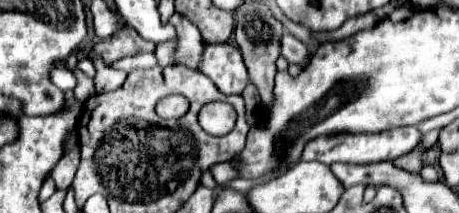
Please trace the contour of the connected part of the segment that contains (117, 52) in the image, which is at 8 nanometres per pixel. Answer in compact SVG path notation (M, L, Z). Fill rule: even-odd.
M121 28L113 38L95 45L89 58L100 56L106 65L126 56L135 56L141 52L155 52L155 44L141 38L141 34L133 28Z

